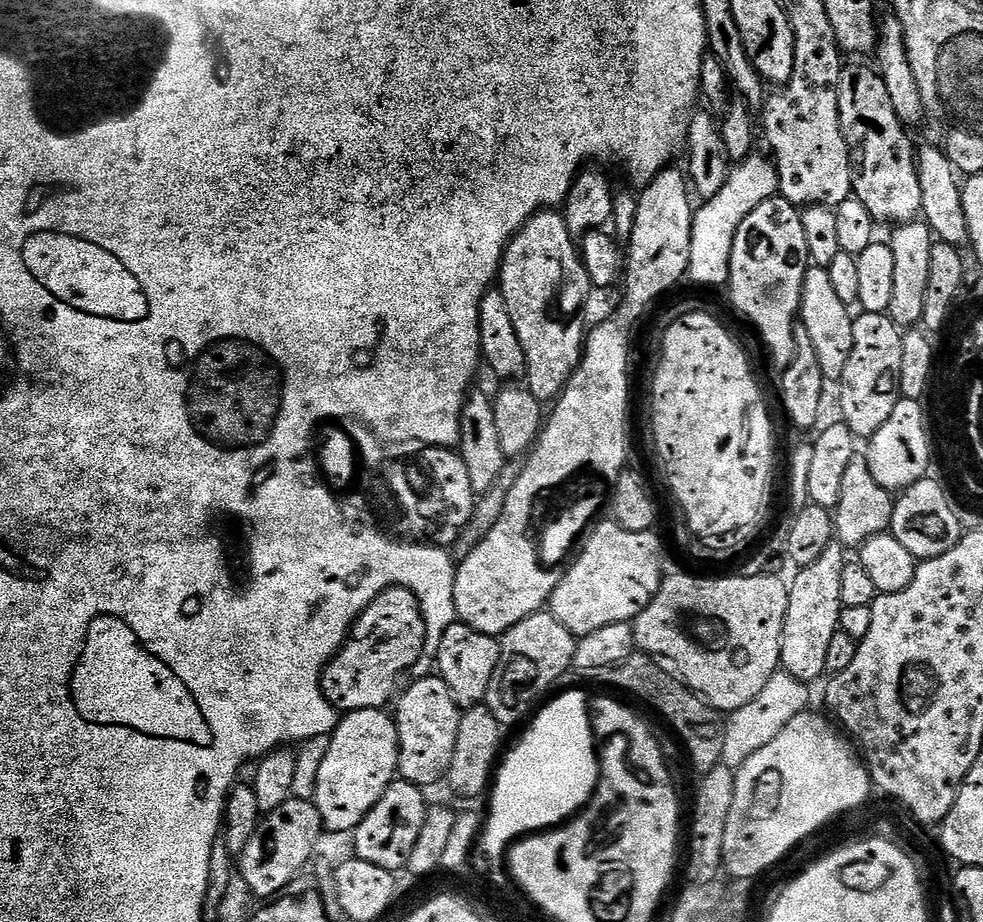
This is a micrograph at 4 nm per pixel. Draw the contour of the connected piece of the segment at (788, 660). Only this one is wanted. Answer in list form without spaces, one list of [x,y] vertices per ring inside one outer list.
[[[833,542],[831,546],[809,568],[799,569],[796,577],[790,580],[788,593],[788,609],[786,610],[786,622],[782,630],[782,642],[780,643],[780,663],[783,671],[789,672],[794,678],[805,682],[813,682],[819,676],[825,675],[826,653],[830,651],[830,638],[840,627],[840,591],[842,590],[842,570],[846,563],[845,549],[839,543]]]

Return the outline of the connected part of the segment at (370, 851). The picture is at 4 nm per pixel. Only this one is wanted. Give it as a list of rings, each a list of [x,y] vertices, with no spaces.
[[[399,778],[393,780],[370,814],[366,814],[366,818],[362,818],[356,827],[355,859],[374,862],[374,866],[382,866],[393,874],[399,873],[399,868],[401,871],[407,865],[410,850],[414,850],[414,842],[418,842],[418,834],[422,834],[422,822],[429,809],[429,805],[424,804],[424,796],[417,784]]]

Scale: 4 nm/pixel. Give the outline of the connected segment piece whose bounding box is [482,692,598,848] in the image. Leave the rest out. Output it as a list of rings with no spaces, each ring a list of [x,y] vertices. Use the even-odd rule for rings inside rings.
[[[564,692],[538,712],[531,717],[532,725],[525,730],[516,749],[508,757],[503,757],[495,773],[494,787],[490,792],[492,813],[486,816],[486,827],[482,832],[482,844],[492,844],[492,848],[504,848],[504,840],[508,840],[512,832],[524,832],[524,828],[536,828],[536,824],[552,824],[552,820],[560,820],[560,816],[572,812],[580,800],[591,800],[596,791],[598,744],[592,731],[589,697],[580,692]]]

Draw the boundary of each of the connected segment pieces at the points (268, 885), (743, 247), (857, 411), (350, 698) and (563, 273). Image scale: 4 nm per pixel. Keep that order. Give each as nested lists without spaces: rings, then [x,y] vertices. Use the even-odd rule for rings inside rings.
[[[293,798],[278,806],[278,810],[267,813],[261,819],[254,838],[246,842],[246,850],[238,858],[238,872],[244,875],[245,886],[256,896],[268,896],[264,898],[283,893],[287,889],[284,887],[307,866],[308,859],[310,864],[320,832],[320,812],[311,799]]]
[[[777,194],[771,196],[758,210],[750,210],[738,226],[738,234],[734,238],[734,250],[730,254],[730,274],[726,285],[726,293],[732,299],[736,312],[745,316],[756,327],[758,335],[764,339],[772,360],[784,370],[795,358],[796,346],[794,338],[794,326],[800,315],[800,303],[802,302],[802,290],[804,279],[810,267],[808,251],[806,250],[806,230],[802,230],[801,209],[795,208],[784,197]]]
[[[861,311],[853,319],[854,350],[850,350],[850,362],[846,362],[846,370],[840,375],[840,412],[843,423],[850,426],[850,430],[857,438],[871,438],[886,418],[894,414],[898,402],[902,399],[900,394],[900,379],[902,378],[902,342],[904,336],[896,323],[882,312]]]
[[[409,588],[388,589],[359,616],[355,624],[352,625],[347,640],[340,647],[340,651],[332,657],[331,662],[325,668],[324,677],[320,679],[324,696],[341,714],[370,710],[371,708],[383,709],[384,703],[388,699],[390,699],[389,701],[393,699],[400,675],[407,668],[414,667],[419,662],[420,655],[425,655],[427,642],[428,631],[424,625],[424,615],[420,613],[420,603],[417,602],[415,594]]]
[[[559,211],[537,212],[525,222],[520,233],[508,243],[508,248],[504,251],[504,259],[500,261],[498,291],[502,294],[502,298],[506,298],[506,310],[510,310],[510,319],[514,322],[514,330],[518,330],[522,350],[526,350],[528,392],[534,394],[534,398],[541,402],[559,400],[561,392],[568,387],[572,375],[580,365],[580,357],[584,355],[586,343],[586,327],[584,328],[583,320],[584,299],[587,298],[588,292],[593,291],[581,253],[572,241],[564,217]]]

